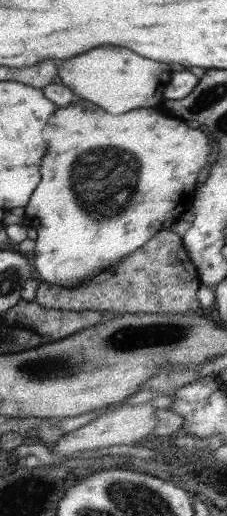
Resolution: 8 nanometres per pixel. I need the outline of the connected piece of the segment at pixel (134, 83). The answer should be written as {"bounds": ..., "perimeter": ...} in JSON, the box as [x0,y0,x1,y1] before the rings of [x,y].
{"bounds":[58,45,172,113],"perimeter":[[[104,45],[68,61],[62,61],[58,67],[58,77],[79,98],[88,99],[110,113],[126,113],[132,109],[154,107],[156,103],[160,103],[164,99],[162,93],[168,84],[166,79],[170,81],[172,71],[166,63],[144,59],[130,49]]]}

